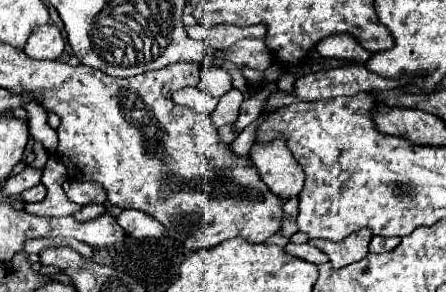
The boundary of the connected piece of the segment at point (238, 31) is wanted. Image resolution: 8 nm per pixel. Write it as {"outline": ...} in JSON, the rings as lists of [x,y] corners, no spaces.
{"outline":[[[219,23],[215,27],[203,27],[203,25],[193,25],[187,27],[189,37],[195,37],[199,41],[207,41],[209,45],[215,45],[217,49],[229,49],[241,39],[263,39],[267,33],[267,27],[263,23],[251,25],[251,27],[237,27],[237,25],[225,25]]]}

